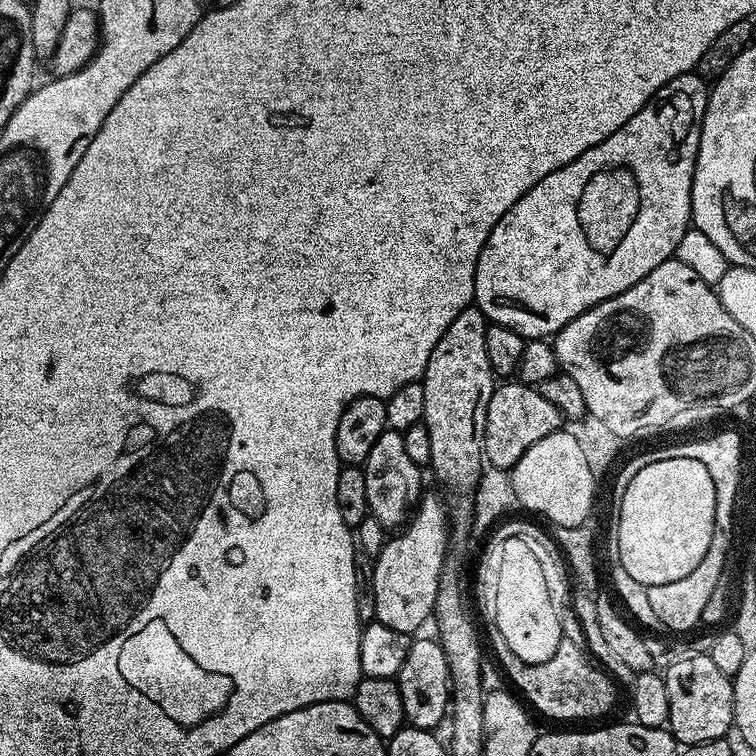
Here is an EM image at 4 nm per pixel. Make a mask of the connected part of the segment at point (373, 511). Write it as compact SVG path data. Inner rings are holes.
M386 430L374 442L368 457L364 459L363 470L366 478L368 511L386 530L396 530L408 523L414 509L422 499L420 474L422 468L415 465L406 454L403 432Z

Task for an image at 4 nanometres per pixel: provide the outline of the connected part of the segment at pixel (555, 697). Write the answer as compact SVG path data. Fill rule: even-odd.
M495 630L489 632L492 652L500 659L505 674L516 683L515 691L542 715L549 716L552 720L592 720L611 710L612 703L616 700L616 692L612 689L613 681L604 668L593 663L589 653L581 645L561 639L550 662L527 664L522 662L522 658L518 658L514 650L510 650L510 646L506 646L506 636Z

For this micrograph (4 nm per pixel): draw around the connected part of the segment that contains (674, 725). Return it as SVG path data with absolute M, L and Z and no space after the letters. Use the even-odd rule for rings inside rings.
M681 655L663 673L666 694L670 694L667 727L681 745L723 740L734 728L732 680L707 655Z

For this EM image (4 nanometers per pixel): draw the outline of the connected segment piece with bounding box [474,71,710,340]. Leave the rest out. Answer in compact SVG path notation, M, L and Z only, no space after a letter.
M695 71L674 78L669 84L659 88L653 94L649 104L642 106L642 110L638 110L638 114L634 114L634 118L630 118L630 122L626 122L626 126L614 130L614 134L610 134L610 138L606 138L606 142L598 142L598 146L586 150L586 154L574 158L574 162L554 170L554 174L546 174L546 178L542 178L542 182L538 182L538 186L534 186L529 192L522 194L522 198L518 198L518 202L514 202L514 206L510 206L510 210L506 210L506 214L502 214L502 218L498 218L498 226L494 226L494 230L490 230L490 238L486 238L486 246L482 246L482 254L476 263L474 304L480 309L485 320L506 326L510 330L522 334L528 340L552 338L556 333L561 332L571 320L578 318L586 310L630 290L630 286L642 282L642 278L646 278L646 274L650 274L650 270L654 270L654 266L673 259L678 242L682 242L682 234L686 234L692 224L692 179L696 169L700 127L704 121L709 91L710 88L705 77Z

